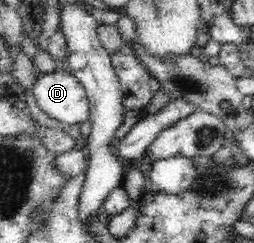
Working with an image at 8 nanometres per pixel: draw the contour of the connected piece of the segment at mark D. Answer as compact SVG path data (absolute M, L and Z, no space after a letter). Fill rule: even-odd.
M65 70L42 74L32 91L37 105L50 118L68 125L81 124L89 119L91 111L87 93L80 81Z

